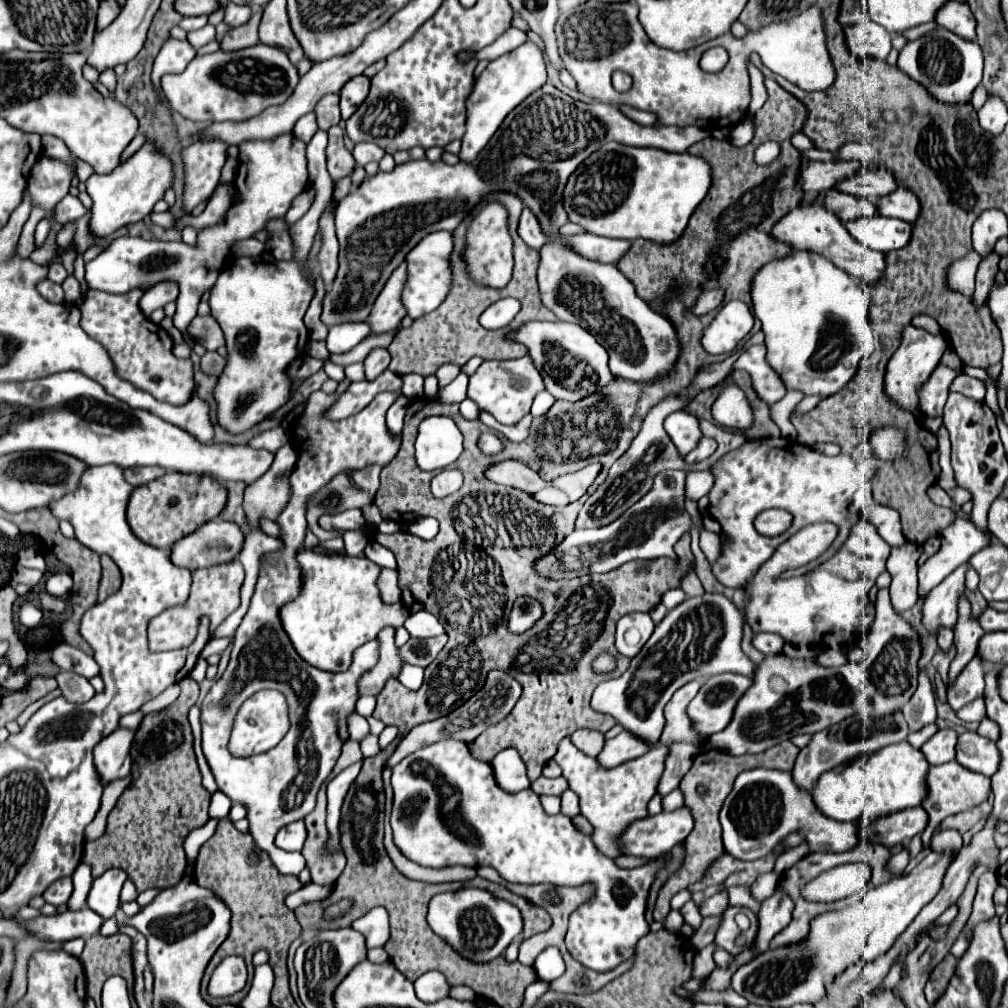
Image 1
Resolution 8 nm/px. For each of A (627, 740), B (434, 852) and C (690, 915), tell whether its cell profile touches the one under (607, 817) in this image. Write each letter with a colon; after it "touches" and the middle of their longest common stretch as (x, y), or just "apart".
A: touches (622, 762)
B: touches (598, 847)
C: apart

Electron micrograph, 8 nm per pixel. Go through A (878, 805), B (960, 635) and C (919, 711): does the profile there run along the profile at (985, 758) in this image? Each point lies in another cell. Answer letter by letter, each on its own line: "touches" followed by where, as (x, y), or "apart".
A: apart
B: apart
C: apart

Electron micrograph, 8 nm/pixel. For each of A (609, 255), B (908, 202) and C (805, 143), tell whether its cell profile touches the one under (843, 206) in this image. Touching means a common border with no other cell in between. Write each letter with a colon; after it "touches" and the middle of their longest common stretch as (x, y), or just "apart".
A: apart
B: touches (877, 205)
C: apart

